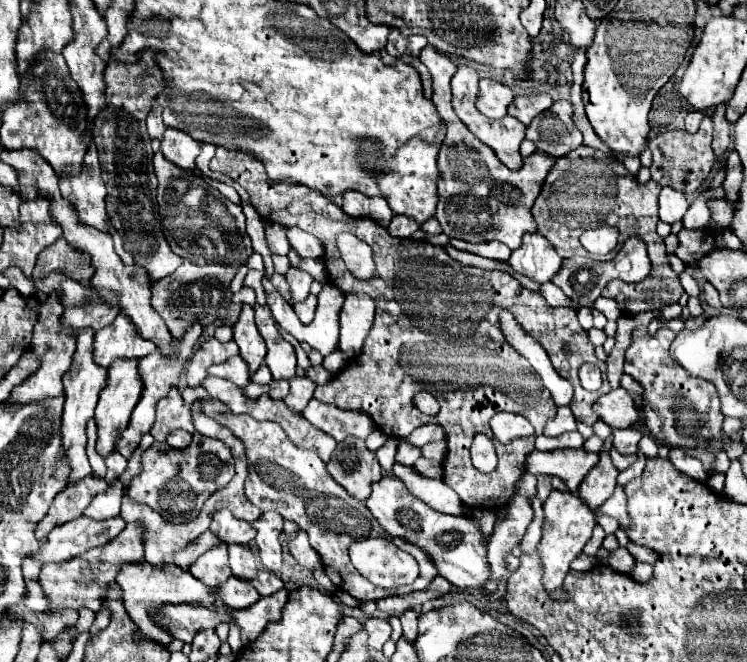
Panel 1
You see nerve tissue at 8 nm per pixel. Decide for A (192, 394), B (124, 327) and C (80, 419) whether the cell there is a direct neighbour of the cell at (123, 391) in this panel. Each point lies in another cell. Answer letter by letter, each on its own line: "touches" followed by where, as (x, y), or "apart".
A: apart
B: touches (123, 359)
C: touches (101, 391)

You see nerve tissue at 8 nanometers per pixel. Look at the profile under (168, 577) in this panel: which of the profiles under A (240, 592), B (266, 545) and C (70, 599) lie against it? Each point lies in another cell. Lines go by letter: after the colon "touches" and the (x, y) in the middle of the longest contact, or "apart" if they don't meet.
A: touches (213, 595)
B: apart
C: touches (126, 564)

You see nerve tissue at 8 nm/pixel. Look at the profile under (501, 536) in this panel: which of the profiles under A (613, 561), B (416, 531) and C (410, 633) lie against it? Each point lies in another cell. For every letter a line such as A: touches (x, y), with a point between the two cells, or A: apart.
A: apart
B: touches (487, 564)
C: apart

